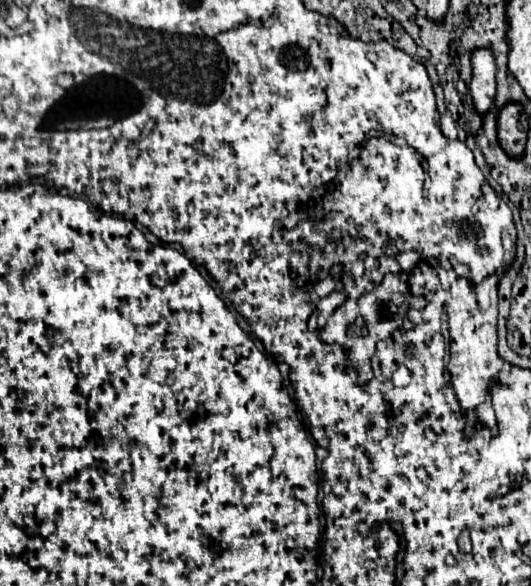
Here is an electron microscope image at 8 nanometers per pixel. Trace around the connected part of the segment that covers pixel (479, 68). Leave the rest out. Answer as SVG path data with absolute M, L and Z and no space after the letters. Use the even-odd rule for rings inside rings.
M475 48L471 52L471 96L475 100L475 108L479 114L485 114L493 108L495 98L495 58L489 48Z

